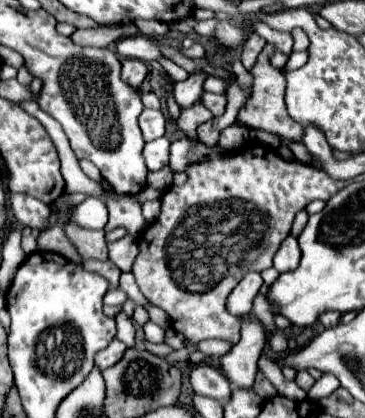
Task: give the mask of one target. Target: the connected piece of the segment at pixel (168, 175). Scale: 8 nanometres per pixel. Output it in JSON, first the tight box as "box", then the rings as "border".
{"box":[147,166,175,190],"border":[[[167,166],[167,168],[161,168],[161,170],[157,170],[157,172],[149,172],[149,174],[147,174],[147,184],[149,184],[151,188],[165,190],[165,188],[171,186],[173,176],[175,176],[175,172]]]}

